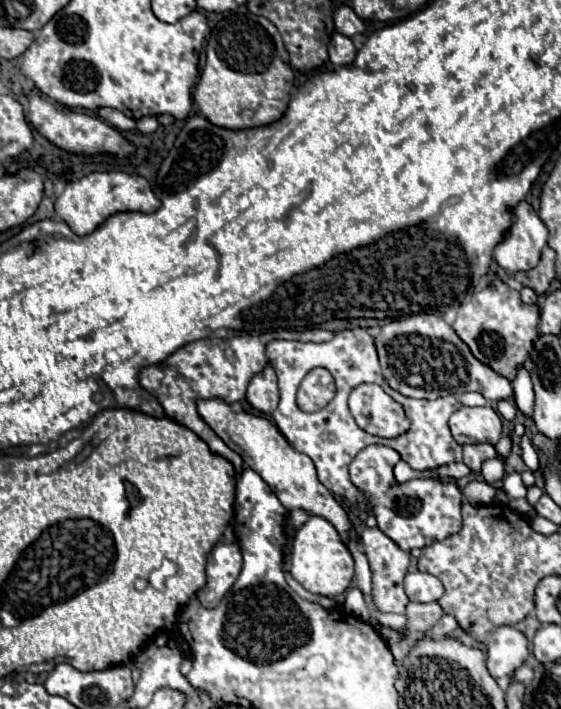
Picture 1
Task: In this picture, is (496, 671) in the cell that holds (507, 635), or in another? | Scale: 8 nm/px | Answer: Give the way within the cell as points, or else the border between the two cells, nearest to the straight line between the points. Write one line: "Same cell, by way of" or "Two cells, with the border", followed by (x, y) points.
Same cell, by way of (503, 647), (500, 667)

